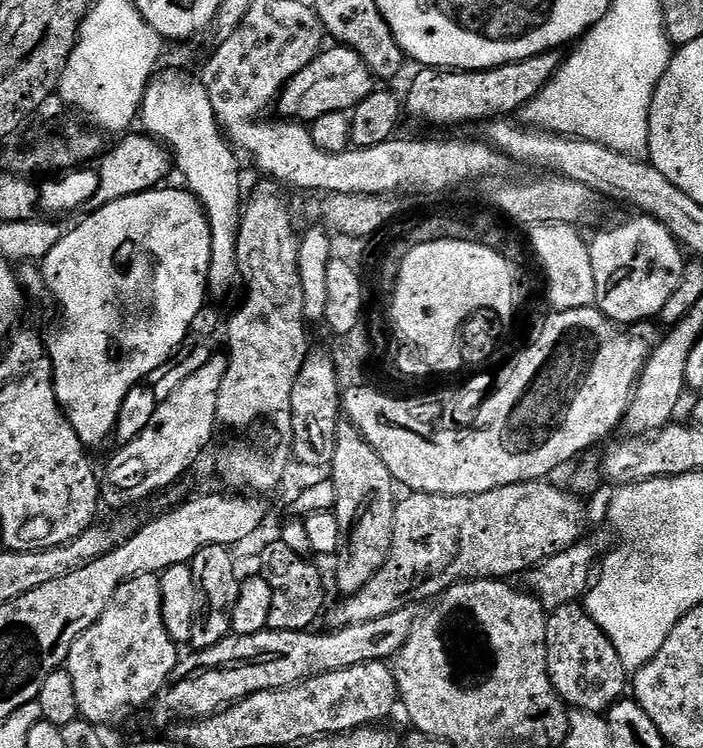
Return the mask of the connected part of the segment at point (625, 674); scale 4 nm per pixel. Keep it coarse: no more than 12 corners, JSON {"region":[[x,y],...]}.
{"region":[[583,603],[551,609],[548,673],[569,709],[607,713],[630,672]]}

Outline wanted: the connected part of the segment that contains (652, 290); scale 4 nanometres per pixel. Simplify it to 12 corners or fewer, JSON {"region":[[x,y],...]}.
{"region":[[645,214],[590,240],[595,307],[659,317],[685,253]]}

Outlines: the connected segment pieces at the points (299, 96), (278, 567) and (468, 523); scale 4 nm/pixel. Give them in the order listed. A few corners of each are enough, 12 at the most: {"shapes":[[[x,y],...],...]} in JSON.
{"shapes":[[[325,47],[284,87],[279,115],[311,122],[351,113],[374,91],[372,71]],[[279,540],[264,548],[273,632],[325,611],[324,580]],[[547,479],[414,492],[386,562],[327,627],[504,580],[579,544],[585,501]]]}

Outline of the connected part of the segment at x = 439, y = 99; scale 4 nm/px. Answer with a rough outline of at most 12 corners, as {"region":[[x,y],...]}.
{"region":[[559,51],[483,70],[419,69],[406,112],[436,128],[519,113]]}

